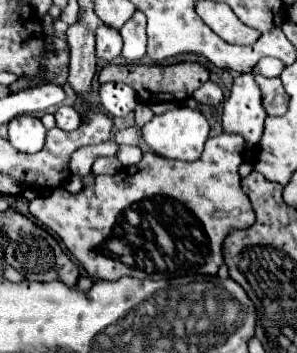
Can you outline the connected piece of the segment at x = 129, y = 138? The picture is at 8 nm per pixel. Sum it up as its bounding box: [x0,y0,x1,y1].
[115,128,137,144]

